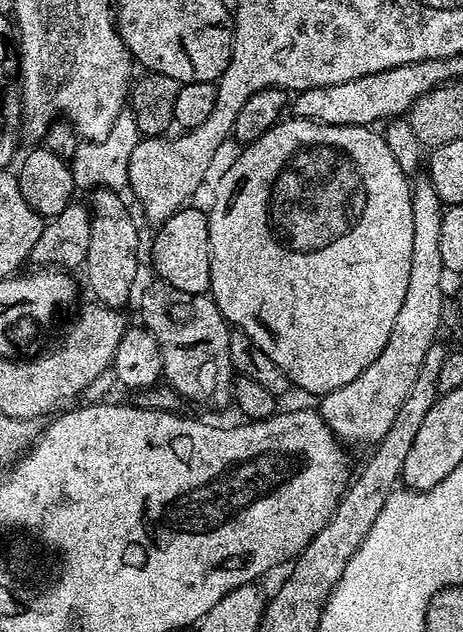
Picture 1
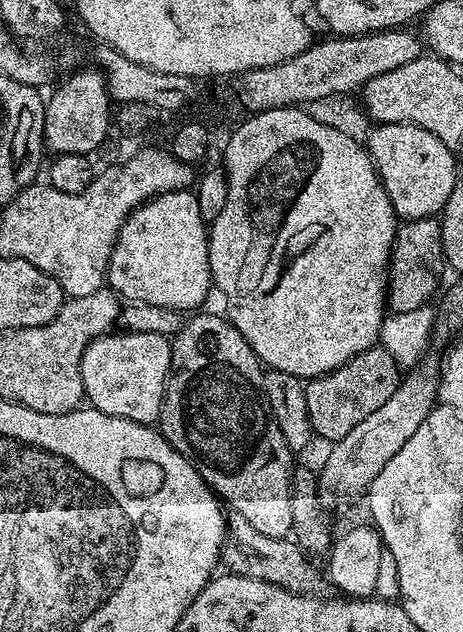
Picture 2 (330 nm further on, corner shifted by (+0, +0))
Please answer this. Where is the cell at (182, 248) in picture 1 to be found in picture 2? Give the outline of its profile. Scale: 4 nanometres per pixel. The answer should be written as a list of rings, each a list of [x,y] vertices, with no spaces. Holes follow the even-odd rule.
[[[195,191],[167,192],[152,200],[145,200],[130,213],[127,222],[120,228],[108,263],[107,287],[128,302],[146,302],[150,306],[162,306],[181,314],[199,309],[199,304],[208,296],[208,288],[210,292],[213,287],[208,234],[209,229],[198,210]]]

